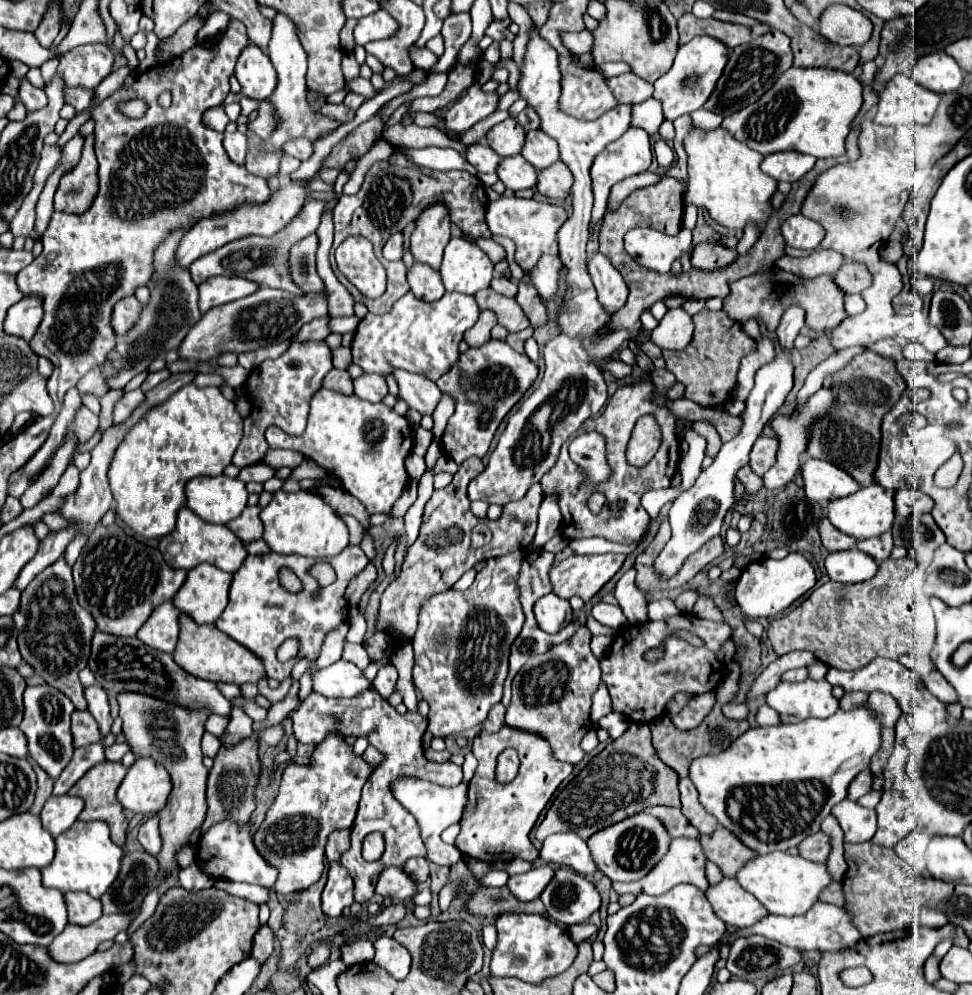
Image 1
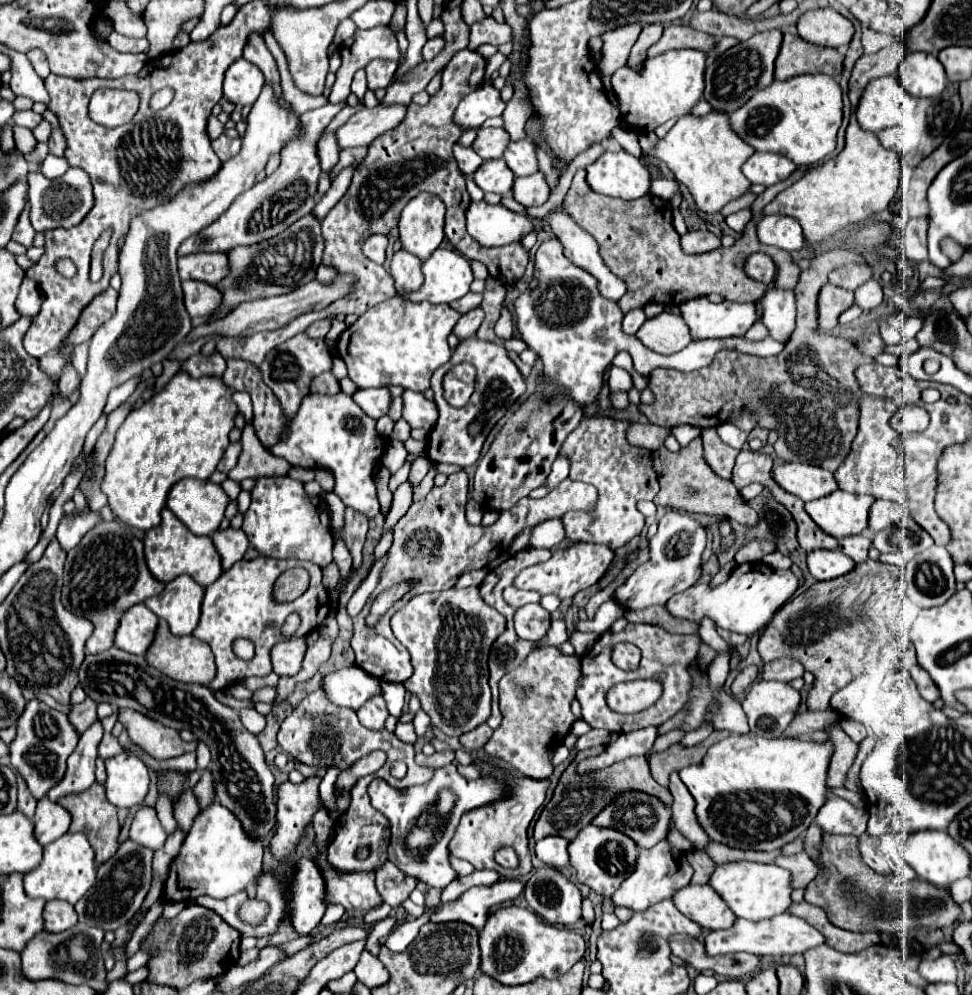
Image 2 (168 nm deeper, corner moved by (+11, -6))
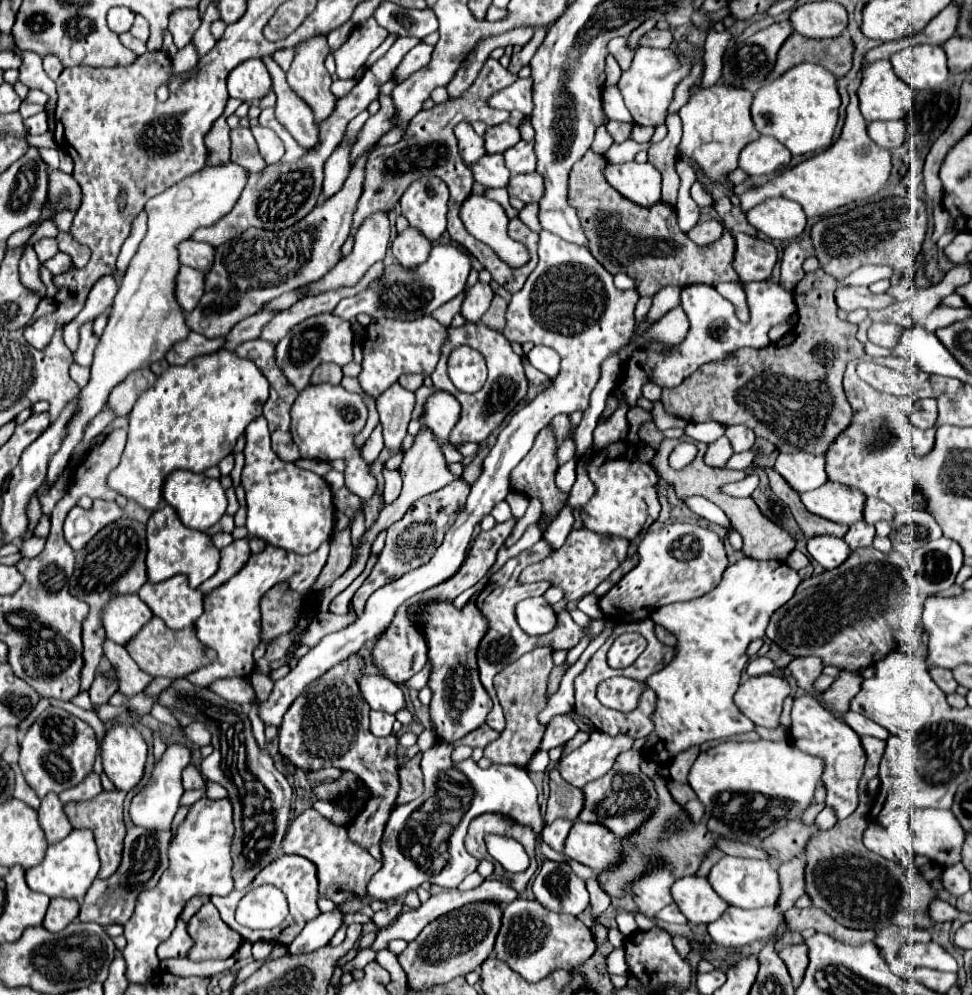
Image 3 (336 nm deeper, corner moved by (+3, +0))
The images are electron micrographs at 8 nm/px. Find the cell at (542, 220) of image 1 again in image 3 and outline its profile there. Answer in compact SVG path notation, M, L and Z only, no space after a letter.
M470 195L460 209L460 219L470 235L486 243L510 267L522 267L528 259L524 245L508 237L508 217L500 203Z

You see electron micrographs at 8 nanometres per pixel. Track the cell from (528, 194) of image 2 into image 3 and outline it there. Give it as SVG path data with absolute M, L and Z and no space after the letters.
M534 171L528 175L514 175L508 181L508 195L522 199L524 203L538 203L542 197L542 177Z

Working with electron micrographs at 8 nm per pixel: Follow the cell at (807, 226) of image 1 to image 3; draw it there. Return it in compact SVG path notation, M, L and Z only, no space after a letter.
M772 197L764 203L758 203L746 213L746 219L754 229L778 241L796 239L806 227L806 215L802 207L782 197Z

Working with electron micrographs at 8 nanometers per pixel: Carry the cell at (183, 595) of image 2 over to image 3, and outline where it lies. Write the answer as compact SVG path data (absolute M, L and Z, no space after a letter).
M174 575L160 583L146 583L138 591L140 599L156 617L162 617L166 627L178 631L192 627L202 615L202 593L188 587L184 575Z

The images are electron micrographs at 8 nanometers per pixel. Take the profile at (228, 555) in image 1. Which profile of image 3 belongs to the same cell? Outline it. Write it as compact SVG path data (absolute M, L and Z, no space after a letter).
M170 505L160 507L148 519L146 575L148 575L150 583L158 583L158 581L164 581L164 579L170 579L170 577L182 573L188 577L190 587L196 589L216 573L218 561L220 561L220 551L212 545L210 537L196 529L186 529L182 525L178 513Z

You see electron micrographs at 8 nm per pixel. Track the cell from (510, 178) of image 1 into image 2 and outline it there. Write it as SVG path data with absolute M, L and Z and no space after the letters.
M504 159L486 161L474 175L476 185L486 193L498 193L498 195L510 195L514 185L514 173L508 169Z

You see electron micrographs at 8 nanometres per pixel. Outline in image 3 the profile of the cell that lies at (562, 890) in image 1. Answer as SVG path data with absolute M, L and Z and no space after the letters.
M544 861L534 879L536 901L556 913L580 915L588 907L588 891L566 863Z

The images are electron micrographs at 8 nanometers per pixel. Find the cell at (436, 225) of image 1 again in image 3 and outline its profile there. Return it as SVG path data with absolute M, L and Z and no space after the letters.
M420 177L406 189L400 207L410 227L422 231L428 241L436 241L446 231L448 187L438 177Z

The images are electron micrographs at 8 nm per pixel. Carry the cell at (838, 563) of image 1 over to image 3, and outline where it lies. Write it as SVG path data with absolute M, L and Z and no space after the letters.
M818 535L808 539L808 553L824 567L824 569L834 569L842 565L848 555L850 547L846 547L844 539L838 539L834 535Z

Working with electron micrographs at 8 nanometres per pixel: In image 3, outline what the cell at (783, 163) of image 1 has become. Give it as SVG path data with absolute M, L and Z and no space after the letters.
M760 135L756 141L748 143L742 149L738 157L738 167L744 169L748 175L770 175L786 169L790 157L790 151L780 141Z

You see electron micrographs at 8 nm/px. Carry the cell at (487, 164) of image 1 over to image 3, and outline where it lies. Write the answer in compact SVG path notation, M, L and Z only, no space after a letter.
M458 123L454 127L454 135L458 139L458 149L466 165L472 165L478 161L486 151L484 151L484 139L478 137L472 129L470 123Z

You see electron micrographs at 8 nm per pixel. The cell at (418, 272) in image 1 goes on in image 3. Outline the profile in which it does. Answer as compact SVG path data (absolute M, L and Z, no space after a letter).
M408 227L396 235L392 243L392 253L400 261L400 265L412 269L428 259L430 247L430 241L422 233L418 233L418 229Z

